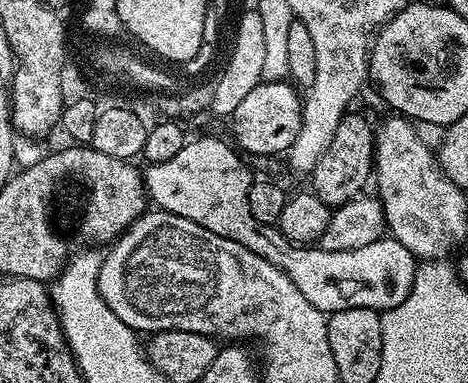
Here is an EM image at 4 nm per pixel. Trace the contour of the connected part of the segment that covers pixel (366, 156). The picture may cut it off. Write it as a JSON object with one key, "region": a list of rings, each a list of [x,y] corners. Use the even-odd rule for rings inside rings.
{"region":[[[348,114],[344,116],[341,126],[337,126],[337,134],[333,134],[333,142],[329,142],[329,150],[325,150],[325,154],[321,154],[321,162],[317,162],[317,166],[309,174],[310,191],[326,204],[332,206],[348,204],[366,189],[363,187],[372,179],[374,162],[373,124],[370,124],[363,116]]]}

